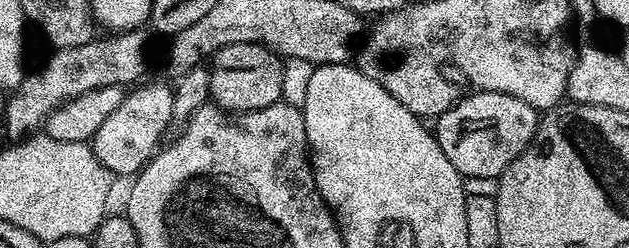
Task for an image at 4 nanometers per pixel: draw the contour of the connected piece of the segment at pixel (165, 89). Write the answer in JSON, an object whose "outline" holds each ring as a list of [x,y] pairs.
{"outline":[[[141,83],[134,86],[123,95],[120,106],[108,114],[107,120],[96,130],[92,141],[93,152],[103,166],[115,177],[133,177],[142,171],[150,157],[158,151],[163,143],[162,135],[172,128],[172,98],[174,89],[166,84]]]}

